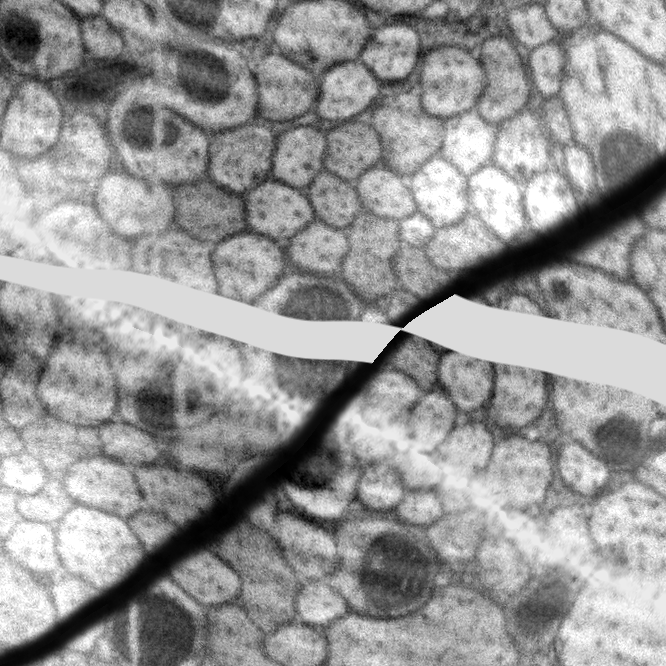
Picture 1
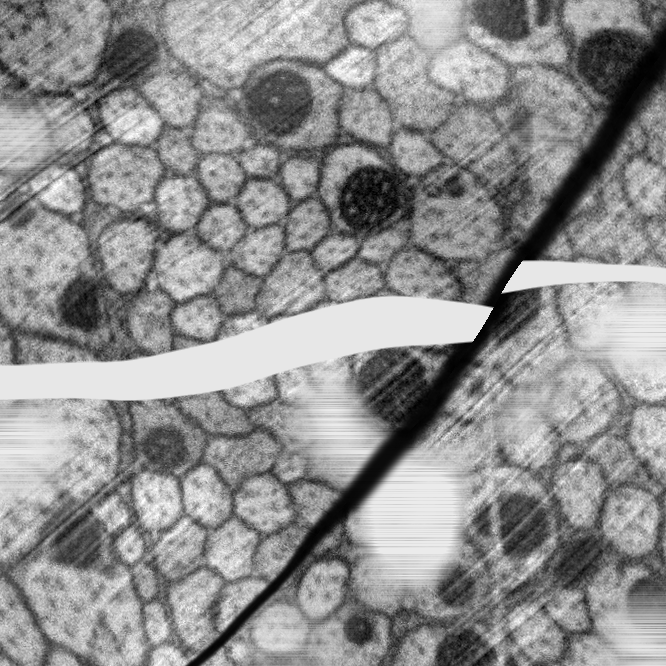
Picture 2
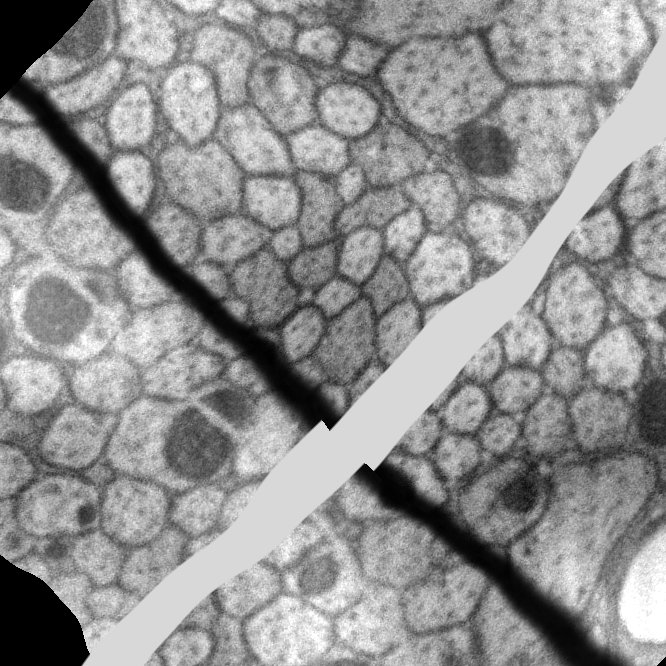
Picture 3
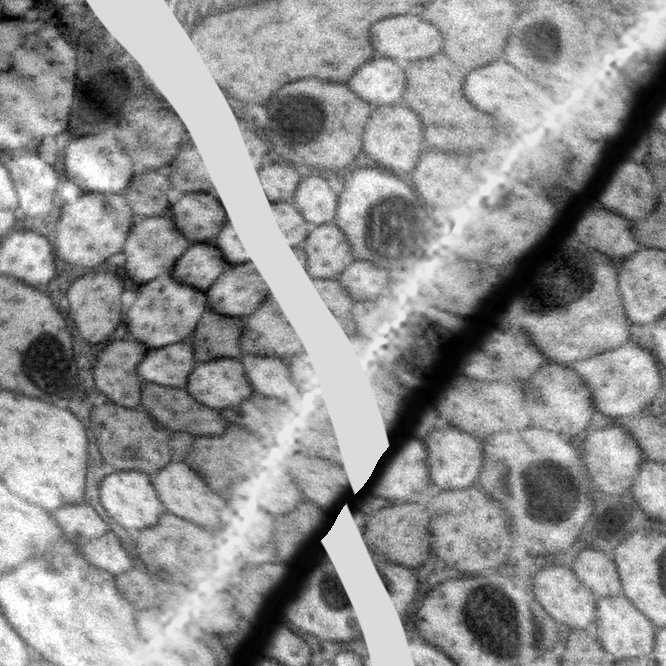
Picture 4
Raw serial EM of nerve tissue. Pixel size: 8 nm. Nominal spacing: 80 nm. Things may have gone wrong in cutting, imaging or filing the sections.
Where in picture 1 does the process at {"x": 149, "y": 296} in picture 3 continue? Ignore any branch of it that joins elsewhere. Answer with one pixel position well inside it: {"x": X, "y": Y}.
{"x": 240, "y": 159}

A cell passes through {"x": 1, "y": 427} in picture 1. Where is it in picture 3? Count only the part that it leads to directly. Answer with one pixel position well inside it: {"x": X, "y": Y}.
{"x": 108, "y": 601}

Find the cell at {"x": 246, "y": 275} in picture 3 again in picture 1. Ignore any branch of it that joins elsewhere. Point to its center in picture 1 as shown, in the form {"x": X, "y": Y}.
{"x": 368, "y": 268}

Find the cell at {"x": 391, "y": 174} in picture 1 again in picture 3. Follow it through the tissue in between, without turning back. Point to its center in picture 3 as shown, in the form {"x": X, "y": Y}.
{"x": 233, "y": 237}

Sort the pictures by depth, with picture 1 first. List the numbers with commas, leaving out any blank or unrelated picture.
1, 2, 4, 3

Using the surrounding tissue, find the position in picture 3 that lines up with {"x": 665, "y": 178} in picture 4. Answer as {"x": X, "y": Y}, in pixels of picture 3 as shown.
{"x": 224, "y": 623}

